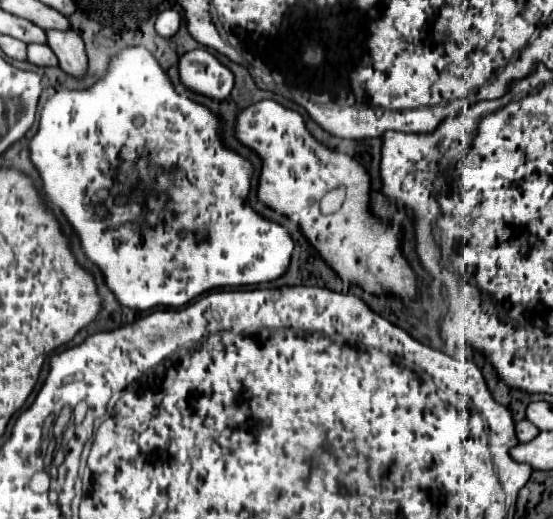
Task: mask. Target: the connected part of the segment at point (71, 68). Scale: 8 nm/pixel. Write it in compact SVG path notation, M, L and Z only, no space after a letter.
M46 31L50 49L58 55L60 69L72 77L84 77L88 67L88 57L82 39L76 31Z

